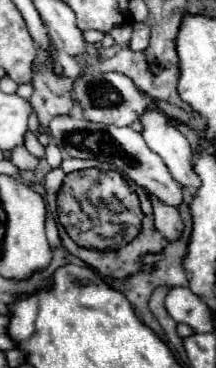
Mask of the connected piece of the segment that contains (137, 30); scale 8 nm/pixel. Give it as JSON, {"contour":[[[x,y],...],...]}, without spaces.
{"contour":[[[139,22],[133,26],[133,38],[131,38],[131,48],[133,50],[145,50],[149,44],[149,26]]]}

